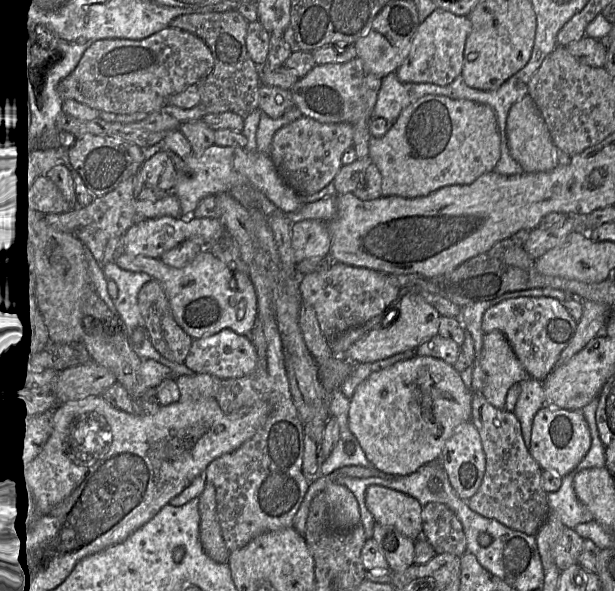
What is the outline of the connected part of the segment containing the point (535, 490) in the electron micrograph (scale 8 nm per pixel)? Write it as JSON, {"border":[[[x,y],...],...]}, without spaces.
{"border":[[[480,391],[473,392],[470,422],[480,435],[486,469],[480,488],[466,501],[468,507],[512,530],[535,536],[547,519],[549,504],[541,486],[542,469],[525,445],[520,422],[513,412],[490,404]]]}

